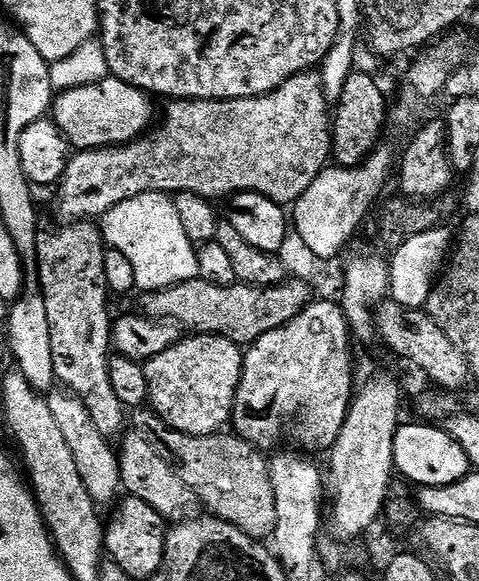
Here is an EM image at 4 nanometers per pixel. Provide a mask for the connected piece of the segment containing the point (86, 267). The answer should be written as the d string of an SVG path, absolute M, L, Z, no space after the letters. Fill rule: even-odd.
M91 220L73 221L61 224L59 227L61 229L52 229L49 233L40 231L37 235L40 285L46 303L46 319L50 323L50 351L54 355L56 381L64 384L61 386L67 392L80 398L86 411L90 411L90 419L94 419L94 427L98 431L102 431L104 437L116 439L125 432L126 410L122 399L118 399L118 395L114 395L108 366L108 358L114 349L112 343L114 317L113 314L108 314L110 290L106 283L106 267L104 266L106 238L101 235L99 224L93 223Z

